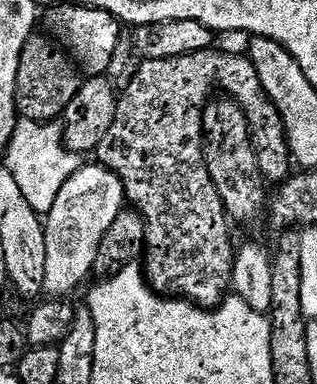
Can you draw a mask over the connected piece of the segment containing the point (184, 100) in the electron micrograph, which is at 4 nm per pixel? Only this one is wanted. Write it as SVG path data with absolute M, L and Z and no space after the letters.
M210 47L200 50L198 53L181 54L178 57L155 58L153 60L142 60L138 73L130 85L120 94L117 103L117 113L114 116L114 125L107 131L106 137L95 150L95 157L100 164L110 171L115 172L125 183L125 196L128 204L141 214L146 225L145 248L147 252L143 257L144 274L148 284L158 294L172 295L177 299L188 299L199 306L216 307L225 300L233 284L233 262L235 256L235 244L233 237L229 234L231 220L227 214L225 205L220 199L219 191L209 174L205 163L205 150L203 148L203 130L205 107L214 96L217 89L217 57L222 50Z

